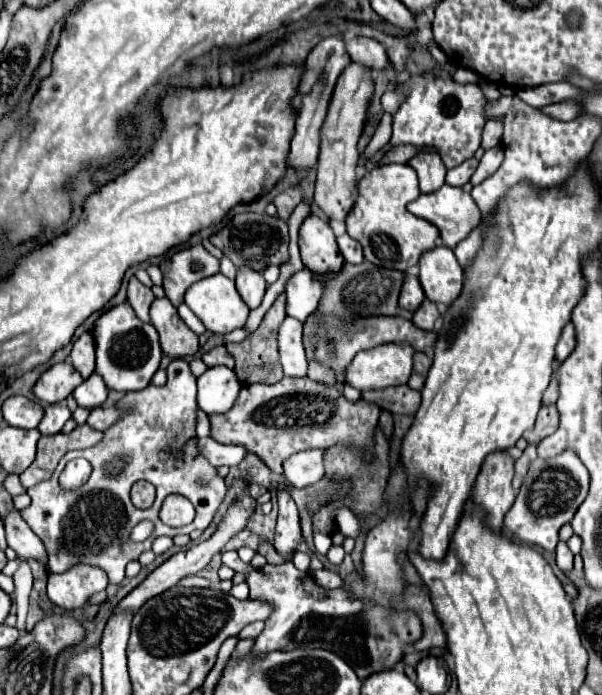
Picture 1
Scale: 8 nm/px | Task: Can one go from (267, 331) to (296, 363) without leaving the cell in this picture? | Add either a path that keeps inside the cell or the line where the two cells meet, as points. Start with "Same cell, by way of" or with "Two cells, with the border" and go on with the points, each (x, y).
Two cells, with the border (284, 376), (277, 345), (277, 333), (279, 325), (287, 316)

